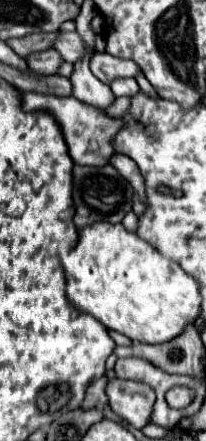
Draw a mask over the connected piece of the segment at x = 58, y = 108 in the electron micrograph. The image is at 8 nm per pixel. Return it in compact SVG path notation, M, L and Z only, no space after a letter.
M22 93L24 99L24 109L26 111L50 111L56 121L62 127L64 139L68 143L70 157L76 165L90 165L90 167L104 167L110 163L114 151L112 139L118 131L122 131L124 121L108 117L102 109L96 109L92 105L86 105L78 101L76 97L54 97L54 95L38 95L38 93Z

